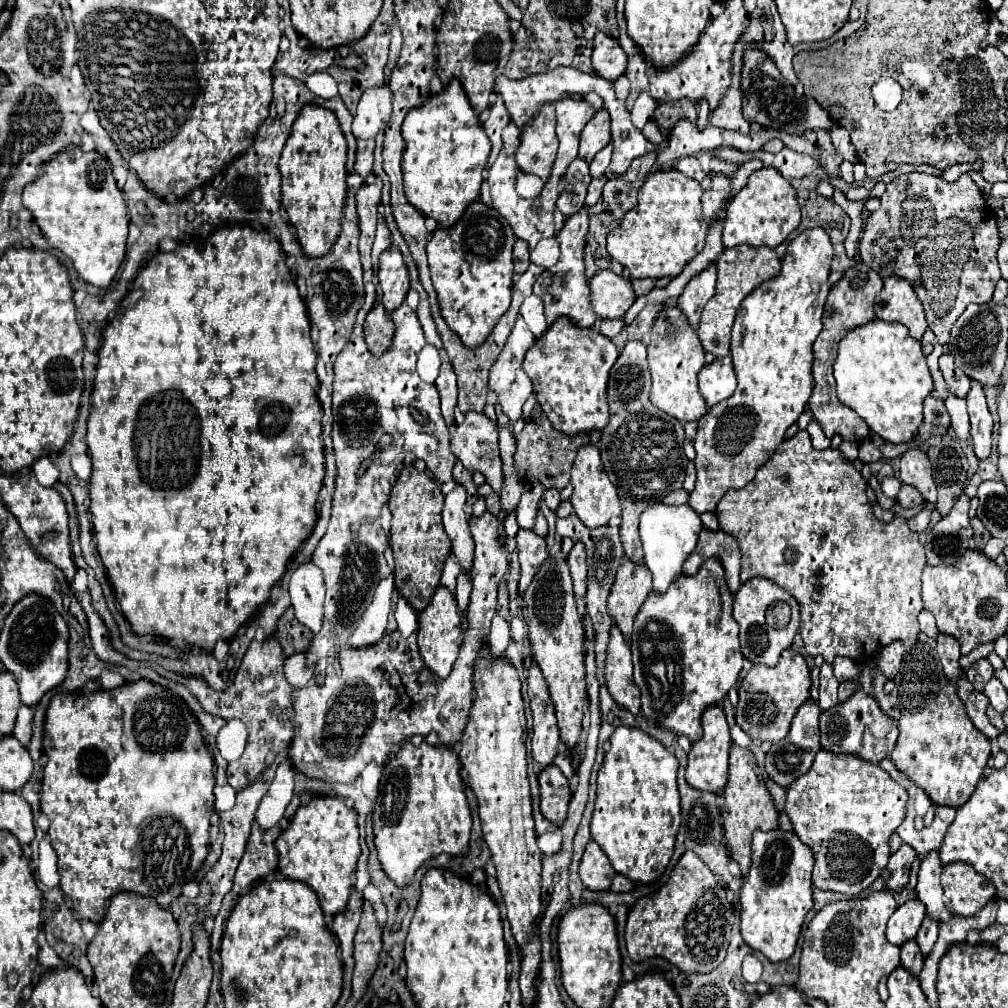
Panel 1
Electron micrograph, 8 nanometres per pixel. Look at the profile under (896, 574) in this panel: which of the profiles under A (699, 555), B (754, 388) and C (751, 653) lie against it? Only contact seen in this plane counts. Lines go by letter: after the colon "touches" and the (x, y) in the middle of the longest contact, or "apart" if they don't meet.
A: touches (738, 548)
B: touches (752, 479)
C: touches (785, 591)

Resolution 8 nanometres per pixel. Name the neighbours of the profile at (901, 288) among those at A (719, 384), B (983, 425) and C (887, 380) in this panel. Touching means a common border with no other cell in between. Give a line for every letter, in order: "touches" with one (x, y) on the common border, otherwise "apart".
A: apart
B: apart
C: touches (903, 325)

